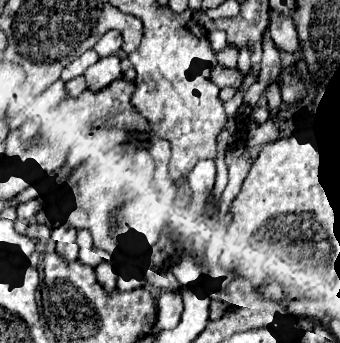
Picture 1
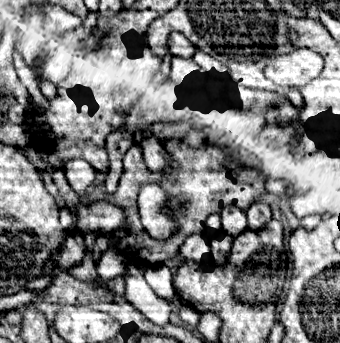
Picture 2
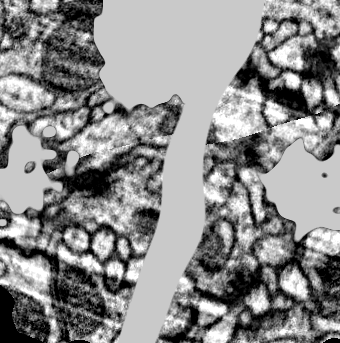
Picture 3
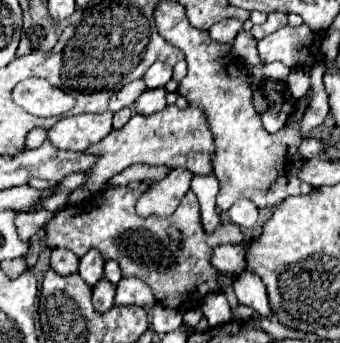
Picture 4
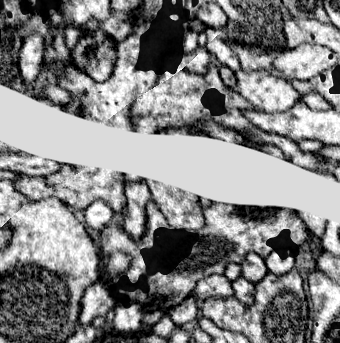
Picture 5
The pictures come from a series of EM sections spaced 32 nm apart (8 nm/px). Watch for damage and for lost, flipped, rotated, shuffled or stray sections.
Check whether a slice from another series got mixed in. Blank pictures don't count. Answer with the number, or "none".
none

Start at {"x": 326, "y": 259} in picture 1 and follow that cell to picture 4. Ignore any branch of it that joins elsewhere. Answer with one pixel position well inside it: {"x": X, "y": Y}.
{"x": 314, "y": 276}

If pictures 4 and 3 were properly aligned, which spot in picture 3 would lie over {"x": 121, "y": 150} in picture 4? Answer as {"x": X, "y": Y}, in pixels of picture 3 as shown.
{"x": 95, "y": 144}

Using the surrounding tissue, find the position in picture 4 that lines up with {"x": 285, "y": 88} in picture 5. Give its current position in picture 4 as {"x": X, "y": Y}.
{"x": 62, "y": 126}

